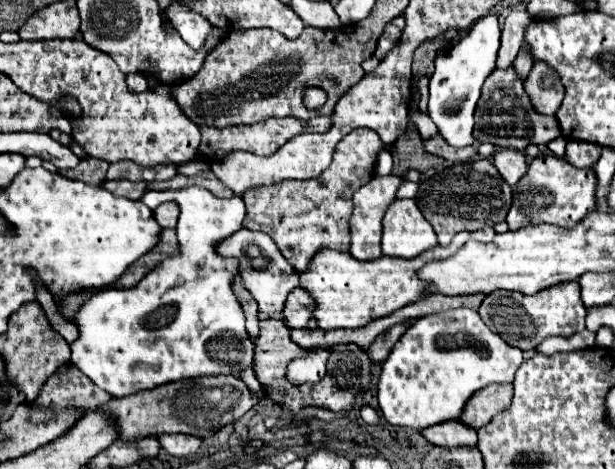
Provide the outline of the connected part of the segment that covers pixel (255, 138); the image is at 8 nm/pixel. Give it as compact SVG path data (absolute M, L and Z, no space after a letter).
M316 115L308 121L302 119L294 119L294 117L284 117L284 119L268 119L264 123L256 123L256 125L248 125L248 127L226 127L226 129L216 129L216 127L200 127L202 131L202 145L200 145L200 153L204 157L208 157L210 161L218 161L222 157L226 157L230 151L240 149L240 151L248 151L254 155L272 155L274 151L278 151L286 141L290 141L294 135L300 133L326 133L332 127L332 119L326 115Z

